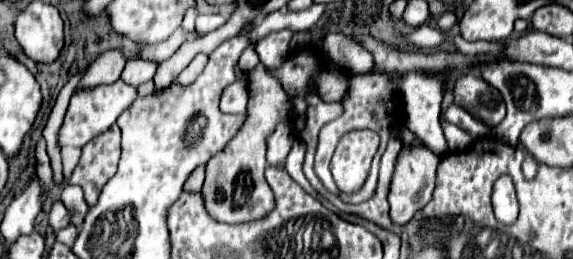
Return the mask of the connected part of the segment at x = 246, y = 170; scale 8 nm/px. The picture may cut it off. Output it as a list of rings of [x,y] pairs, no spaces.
[[[250,44],[239,58],[240,69],[249,74],[249,106],[247,106],[247,128],[239,130],[239,134],[207,162],[205,170],[205,182],[201,188],[201,196],[205,202],[205,210],[219,222],[227,224],[239,224],[249,222],[255,218],[261,218],[263,214],[273,210],[273,192],[267,186],[263,178],[265,170],[265,138],[275,130],[275,126],[291,116],[291,104],[287,104],[287,94],[283,94],[283,88],[275,78],[267,78],[263,74],[263,68],[257,64],[260,62],[255,52],[255,44]]]

